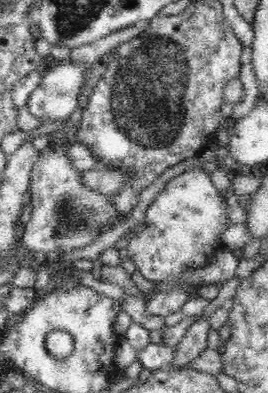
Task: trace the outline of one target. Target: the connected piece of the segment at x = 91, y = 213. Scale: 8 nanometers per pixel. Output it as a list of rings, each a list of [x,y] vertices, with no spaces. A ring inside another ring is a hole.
[[[52,141],[44,150],[38,151],[28,187],[31,217],[19,236],[23,250],[47,253],[50,258],[93,243],[103,233],[103,227],[118,215],[111,202],[112,196],[87,188],[81,182],[81,172],[73,166],[67,149],[61,141]]]

